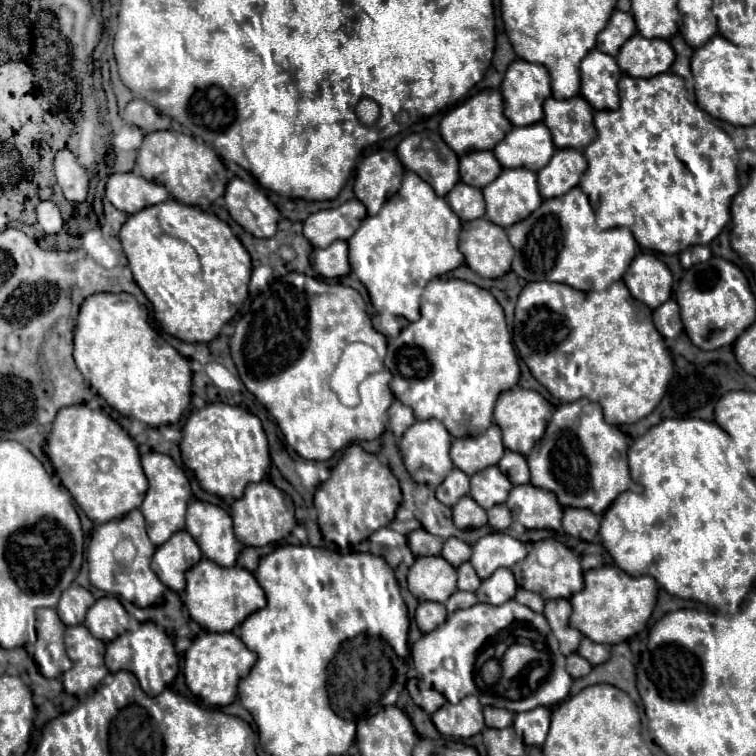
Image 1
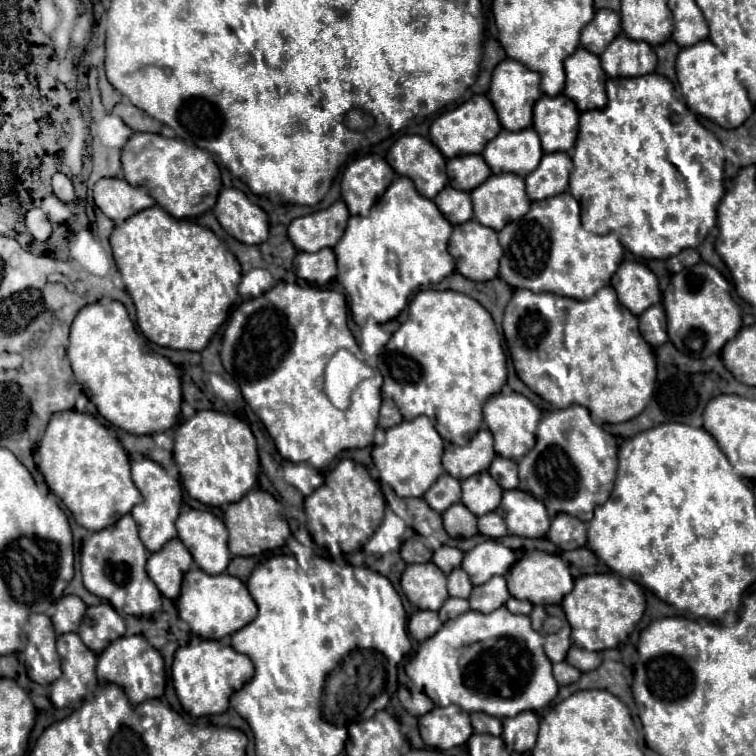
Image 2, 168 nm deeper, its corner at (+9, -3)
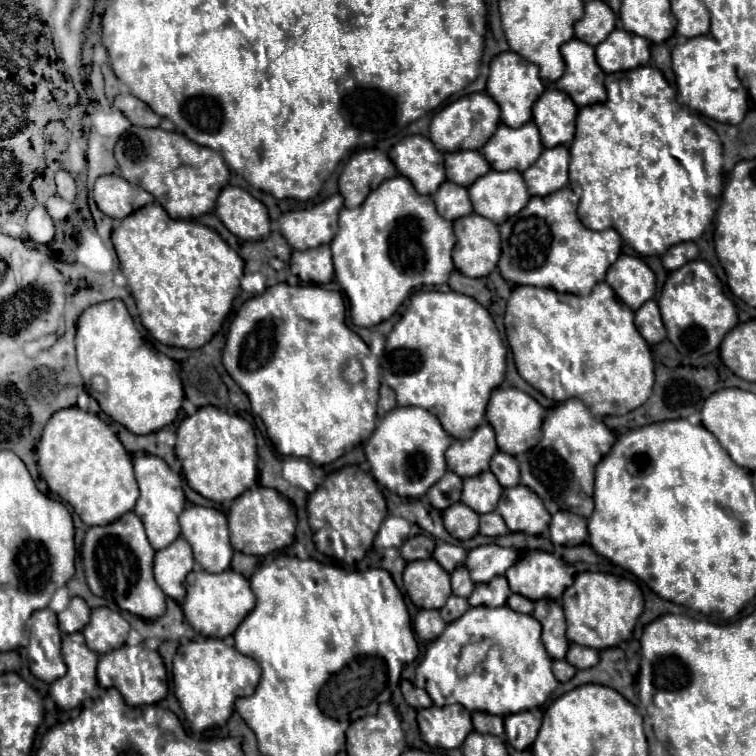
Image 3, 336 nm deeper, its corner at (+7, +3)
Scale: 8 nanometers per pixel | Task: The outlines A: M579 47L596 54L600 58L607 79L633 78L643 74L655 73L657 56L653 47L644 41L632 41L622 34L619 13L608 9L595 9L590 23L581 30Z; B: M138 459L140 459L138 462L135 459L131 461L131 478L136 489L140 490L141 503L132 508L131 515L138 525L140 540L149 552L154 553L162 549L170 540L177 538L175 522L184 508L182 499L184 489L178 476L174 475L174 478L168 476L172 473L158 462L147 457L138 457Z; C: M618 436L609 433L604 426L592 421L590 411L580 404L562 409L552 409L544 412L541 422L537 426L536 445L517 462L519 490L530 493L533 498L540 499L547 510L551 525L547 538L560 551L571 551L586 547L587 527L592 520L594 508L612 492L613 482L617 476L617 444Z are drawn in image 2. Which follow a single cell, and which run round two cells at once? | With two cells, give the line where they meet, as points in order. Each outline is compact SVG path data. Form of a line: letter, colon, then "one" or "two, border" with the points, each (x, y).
A: two, border (621, 34), (614, 37), (599, 56)
B: one
C: two, border (551, 519), (559, 512), (564, 512), (574, 515), (587, 524)

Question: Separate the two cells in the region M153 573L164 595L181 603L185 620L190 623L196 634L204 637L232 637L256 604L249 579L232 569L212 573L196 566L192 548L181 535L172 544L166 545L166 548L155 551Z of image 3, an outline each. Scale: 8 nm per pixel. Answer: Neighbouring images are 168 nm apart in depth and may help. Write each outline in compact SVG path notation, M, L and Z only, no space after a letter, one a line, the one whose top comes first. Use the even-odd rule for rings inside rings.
M181 535L166 548L155 551L154 577L164 595L173 598L175 602L183 603L185 580L195 566L192 548Z
M195 566L186 577L185 588L185 599L181 603L185 620L190 623L190 627L195 630L196 634L208 638L228 639L232 637L236 628L256 604L249 579L232 569L212 573Z

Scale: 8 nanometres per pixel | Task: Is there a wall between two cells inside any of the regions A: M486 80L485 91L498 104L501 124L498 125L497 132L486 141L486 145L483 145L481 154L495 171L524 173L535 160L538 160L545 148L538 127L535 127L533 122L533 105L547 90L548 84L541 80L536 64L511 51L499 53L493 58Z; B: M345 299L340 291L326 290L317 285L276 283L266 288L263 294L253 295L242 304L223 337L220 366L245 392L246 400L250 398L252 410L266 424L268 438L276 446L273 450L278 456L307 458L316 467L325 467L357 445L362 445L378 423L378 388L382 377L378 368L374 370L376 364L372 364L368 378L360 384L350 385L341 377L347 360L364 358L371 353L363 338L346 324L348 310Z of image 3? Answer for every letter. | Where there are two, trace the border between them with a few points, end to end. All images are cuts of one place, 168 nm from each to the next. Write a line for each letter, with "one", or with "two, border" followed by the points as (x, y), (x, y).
A: two, border (532, 121), (523, 123), (519, 127), (511, 127), (501, 123)
B: one

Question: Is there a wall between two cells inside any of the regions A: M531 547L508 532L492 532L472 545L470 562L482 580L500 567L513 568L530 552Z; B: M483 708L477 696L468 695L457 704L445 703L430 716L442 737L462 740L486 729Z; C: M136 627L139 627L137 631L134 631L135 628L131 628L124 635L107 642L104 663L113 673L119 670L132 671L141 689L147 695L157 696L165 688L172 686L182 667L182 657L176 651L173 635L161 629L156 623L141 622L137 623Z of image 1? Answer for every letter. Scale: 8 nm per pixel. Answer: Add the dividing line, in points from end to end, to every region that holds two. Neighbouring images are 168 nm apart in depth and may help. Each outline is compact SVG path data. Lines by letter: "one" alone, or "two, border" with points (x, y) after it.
A: one
B: one
C: one

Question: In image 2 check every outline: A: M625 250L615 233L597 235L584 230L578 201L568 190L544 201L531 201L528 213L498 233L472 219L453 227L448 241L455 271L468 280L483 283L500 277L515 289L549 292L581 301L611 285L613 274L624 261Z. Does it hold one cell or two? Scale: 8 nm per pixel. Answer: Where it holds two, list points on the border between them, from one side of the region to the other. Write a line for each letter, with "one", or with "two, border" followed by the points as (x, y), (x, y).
A: two, border (497, 233), (499, 246), (502, 250), (502, 255), (498, 262), (499, 276)

